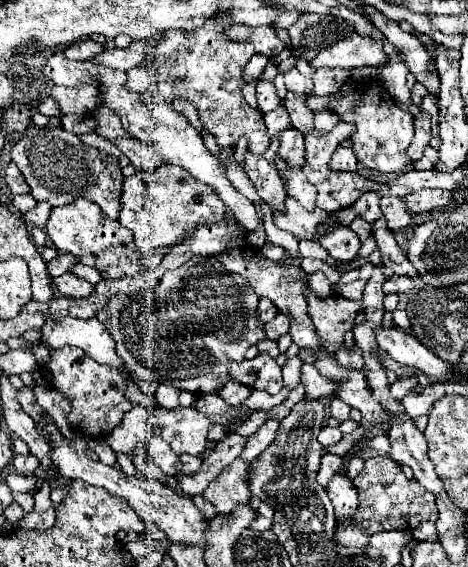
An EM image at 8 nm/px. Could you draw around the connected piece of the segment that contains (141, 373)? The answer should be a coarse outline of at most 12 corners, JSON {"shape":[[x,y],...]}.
{"shape":[[217,256],[95,318],[137,380],[217,394],[267,338]]}

